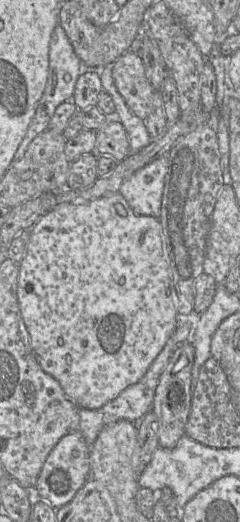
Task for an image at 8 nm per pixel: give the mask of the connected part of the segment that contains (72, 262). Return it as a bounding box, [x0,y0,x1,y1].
[18,193,177,409]

